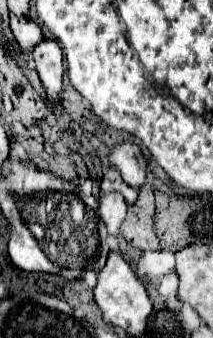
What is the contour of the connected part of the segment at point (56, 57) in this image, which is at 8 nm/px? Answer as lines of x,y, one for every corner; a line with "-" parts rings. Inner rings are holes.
44,40
32,50
38,76
46,90
46,100
50,104
60,102
62,94
62,76
64,76
64,62
62,50
54,40

